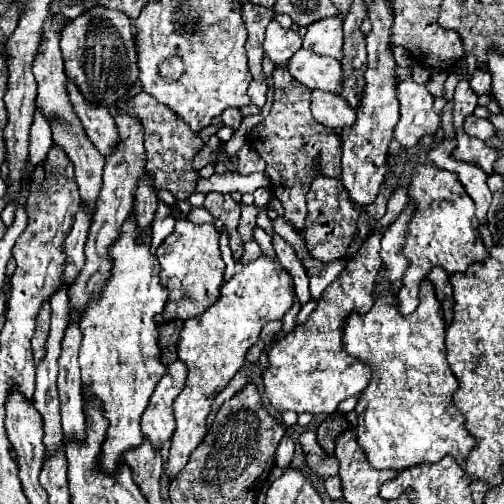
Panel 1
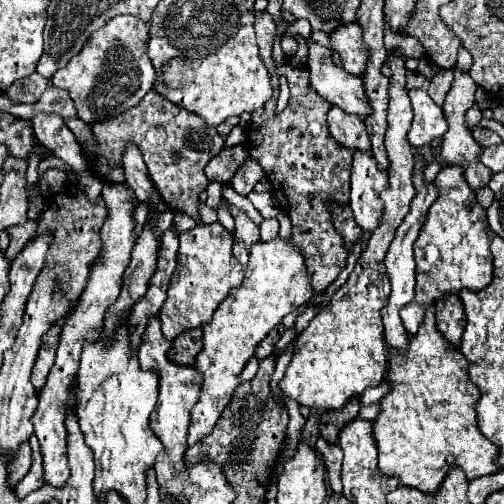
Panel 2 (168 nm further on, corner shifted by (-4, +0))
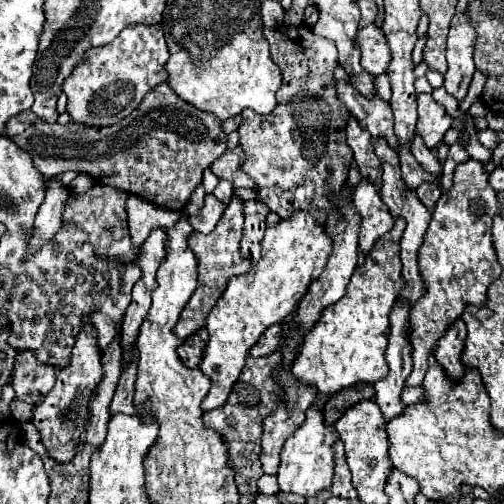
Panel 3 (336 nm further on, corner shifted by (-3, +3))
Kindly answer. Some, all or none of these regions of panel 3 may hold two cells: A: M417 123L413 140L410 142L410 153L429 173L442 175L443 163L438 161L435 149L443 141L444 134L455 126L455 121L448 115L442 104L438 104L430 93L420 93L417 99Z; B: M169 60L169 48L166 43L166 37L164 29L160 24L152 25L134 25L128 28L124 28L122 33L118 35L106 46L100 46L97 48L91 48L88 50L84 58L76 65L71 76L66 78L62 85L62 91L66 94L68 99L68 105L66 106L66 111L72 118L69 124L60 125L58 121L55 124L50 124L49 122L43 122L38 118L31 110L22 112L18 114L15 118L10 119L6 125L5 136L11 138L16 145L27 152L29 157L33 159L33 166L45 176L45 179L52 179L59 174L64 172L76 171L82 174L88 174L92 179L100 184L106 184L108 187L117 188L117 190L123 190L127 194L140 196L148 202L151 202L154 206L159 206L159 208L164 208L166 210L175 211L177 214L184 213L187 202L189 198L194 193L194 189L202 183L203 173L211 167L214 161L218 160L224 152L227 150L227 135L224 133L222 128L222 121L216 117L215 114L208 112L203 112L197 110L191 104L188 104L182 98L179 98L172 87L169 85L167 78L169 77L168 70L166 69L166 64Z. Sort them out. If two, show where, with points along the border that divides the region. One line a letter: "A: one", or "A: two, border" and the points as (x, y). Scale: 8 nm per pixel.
A: two, border (417, 130), (423, 142), (434, 150)
B: two, border (166, 81), (164, 80), (156, 85), (130, 113), (115, 123), (97, 127), (72, 121)

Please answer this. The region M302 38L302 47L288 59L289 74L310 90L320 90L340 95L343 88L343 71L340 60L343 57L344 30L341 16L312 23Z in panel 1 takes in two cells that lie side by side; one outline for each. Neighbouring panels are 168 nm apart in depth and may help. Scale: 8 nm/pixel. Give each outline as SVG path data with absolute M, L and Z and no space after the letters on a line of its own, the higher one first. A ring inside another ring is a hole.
M341 16L312 23L307 28L307 34L302 38L304 49L313 50L318 55L341 60L343 57L344 30Z
M302 46L288 61L289 74L308 89L340 95L343 88L340 60L318 55Z

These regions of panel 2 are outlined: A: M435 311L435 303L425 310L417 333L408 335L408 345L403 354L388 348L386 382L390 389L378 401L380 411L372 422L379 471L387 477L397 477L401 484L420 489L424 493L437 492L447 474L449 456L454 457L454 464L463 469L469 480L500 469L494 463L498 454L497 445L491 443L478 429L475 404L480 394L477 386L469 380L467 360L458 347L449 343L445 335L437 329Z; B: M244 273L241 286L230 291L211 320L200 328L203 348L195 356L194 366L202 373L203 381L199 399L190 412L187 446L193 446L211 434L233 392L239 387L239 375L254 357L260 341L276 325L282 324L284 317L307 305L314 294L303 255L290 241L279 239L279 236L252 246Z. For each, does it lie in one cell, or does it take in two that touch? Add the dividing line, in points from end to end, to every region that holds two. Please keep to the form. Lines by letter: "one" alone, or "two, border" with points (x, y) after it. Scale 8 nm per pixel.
A: one
B: one

